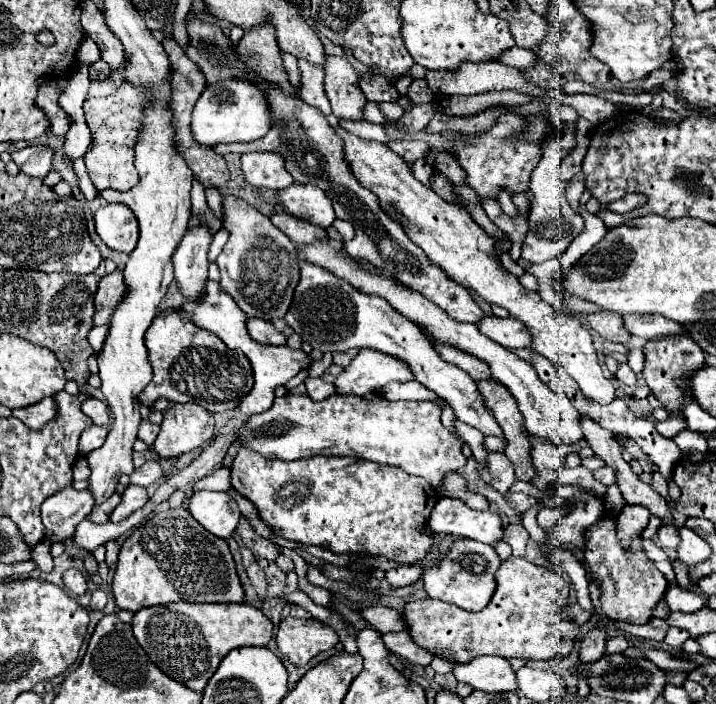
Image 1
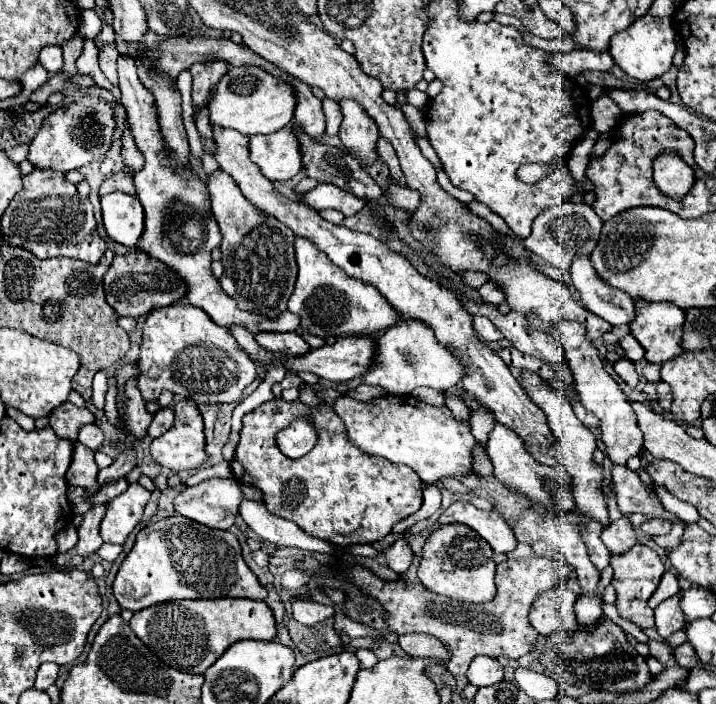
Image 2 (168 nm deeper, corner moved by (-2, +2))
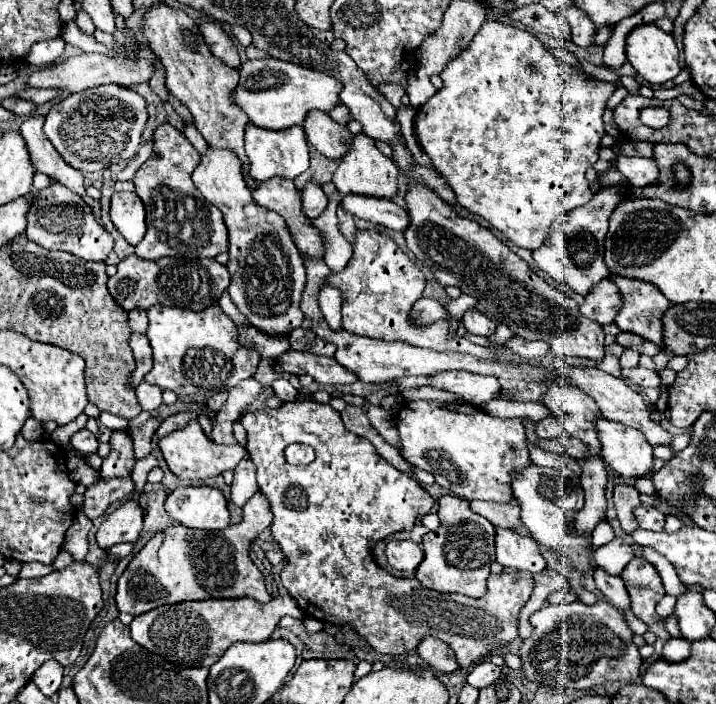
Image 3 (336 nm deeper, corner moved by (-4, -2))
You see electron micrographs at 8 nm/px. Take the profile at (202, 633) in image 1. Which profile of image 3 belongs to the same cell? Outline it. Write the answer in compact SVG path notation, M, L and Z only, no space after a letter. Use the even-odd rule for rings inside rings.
M277 596L267 604L253 598L211 598L199 602L179 602L155 608L133 618L131 638L153 654L179 666L211 666L235 642L265 642L271 638L283 616L303 618L291 596Z

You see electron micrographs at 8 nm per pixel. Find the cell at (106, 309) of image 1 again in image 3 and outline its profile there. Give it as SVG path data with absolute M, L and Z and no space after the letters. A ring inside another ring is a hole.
M135 254L123 258L117 264L117 274L109 278L107 288L111 292L111 296L115 298L115 302L125 308L125 310L133 310L133 308L151 308L153 304L165 304L165 306L177 306L177 308L191 308L191 310L205 310L213 304L219 302L221 294L227 290L229 286L229 272L223 264L219 264L215 258L203 258L203 260L187 260L187 258L161 258L157 260L145 260L139 258Z

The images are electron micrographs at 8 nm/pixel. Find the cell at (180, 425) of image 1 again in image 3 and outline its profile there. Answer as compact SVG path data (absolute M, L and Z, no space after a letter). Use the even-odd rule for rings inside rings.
M189 422L185 428L181 430L175 430L171 432L169 436L161 438L159 440L159 448L165 456L165 462L169 466L169 470L177 476L177 478L187 478L187 480L205 480L205 478L211 478L211 476L217 476L225 470L234 470L235 466L239 464L239 460L245 456L245 450L239 446L239 444L233 444L230 446L215 444L213 440L209 440L199 422Z

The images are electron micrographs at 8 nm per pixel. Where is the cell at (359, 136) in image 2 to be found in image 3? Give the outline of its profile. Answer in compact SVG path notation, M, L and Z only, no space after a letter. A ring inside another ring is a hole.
M357 134L357 136L353 136L349 154L341 160L339 168L333 174L333 184L337 186L337 190L343 196L345 194L361 194L361 196L373 196L373 198L387 198L389 200L397 194L397 176L399 176L397 164L389 156L383 156L375 148L375 142L369 136Z

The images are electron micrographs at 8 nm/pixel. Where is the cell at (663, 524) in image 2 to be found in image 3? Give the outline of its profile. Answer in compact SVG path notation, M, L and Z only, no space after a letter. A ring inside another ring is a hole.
M643 504L643 506L635 508L633 516L635 516L635 520L639 522L639 528L645 528L645 530L661 532L663 526L665 526L665 514L659 512L657 508L649 506L649 504Z

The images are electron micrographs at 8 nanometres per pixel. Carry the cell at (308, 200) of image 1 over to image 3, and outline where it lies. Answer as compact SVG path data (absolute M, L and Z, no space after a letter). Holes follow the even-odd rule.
M345 196L341 204L353 216L391 228L395 232L405 232L409 226L407 210L391 200L379 200L371 196Z

